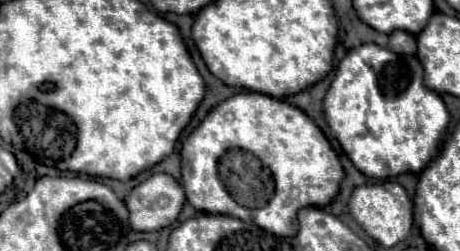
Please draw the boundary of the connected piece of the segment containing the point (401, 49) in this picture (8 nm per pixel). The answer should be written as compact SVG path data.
M399 30L399 32L389 34L389 48L393 52L399 52L399 54L415 54L417 52L417 42L415 42L413 34Z

